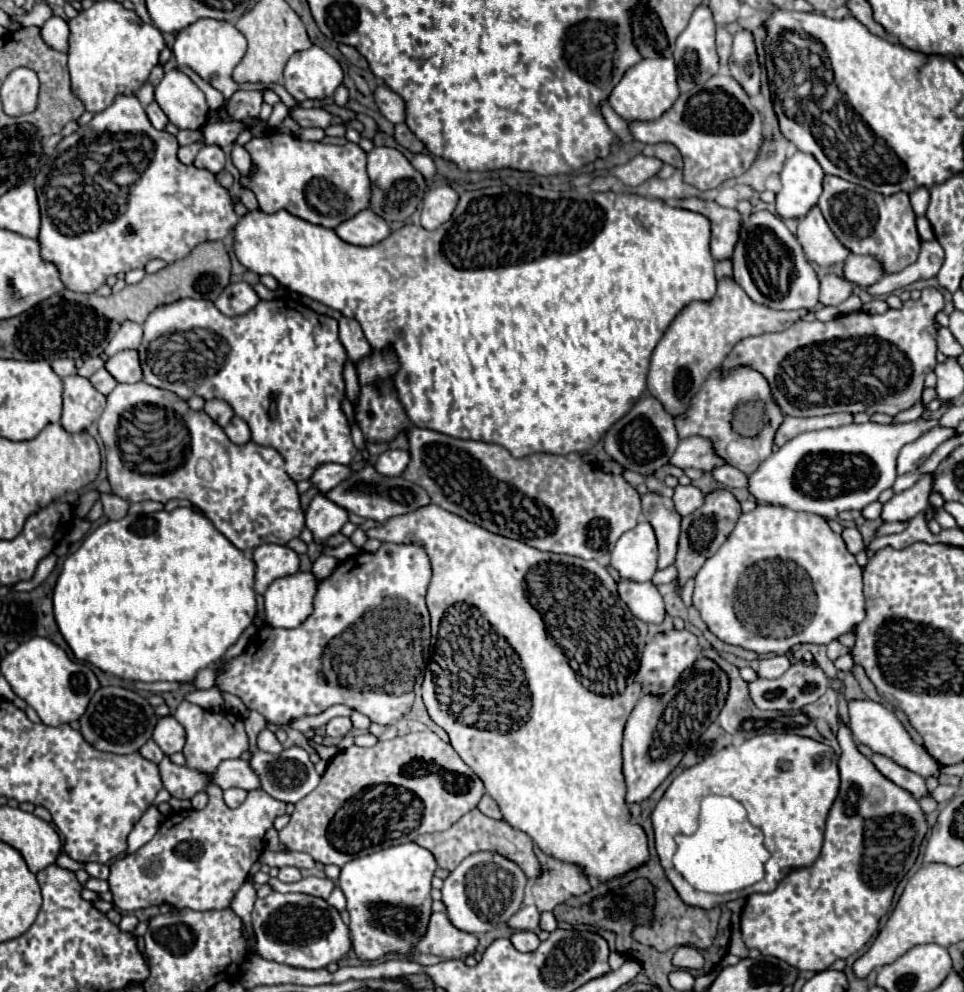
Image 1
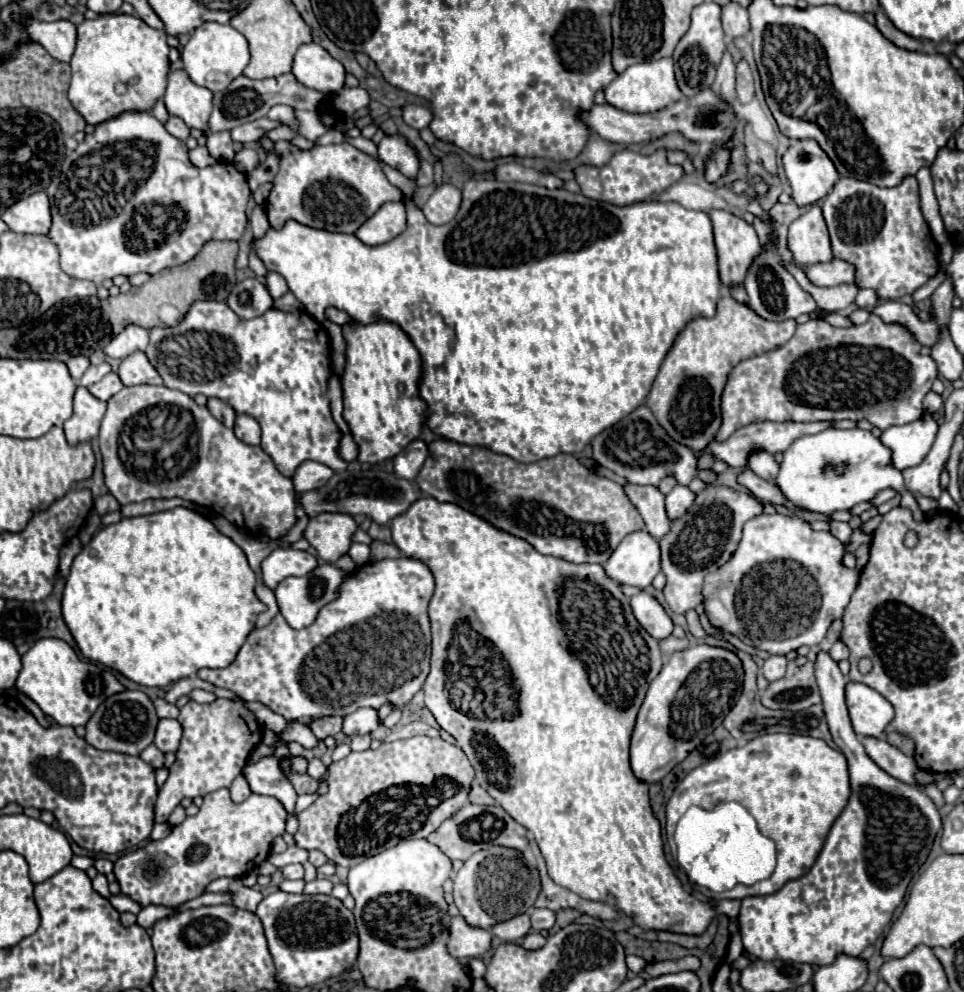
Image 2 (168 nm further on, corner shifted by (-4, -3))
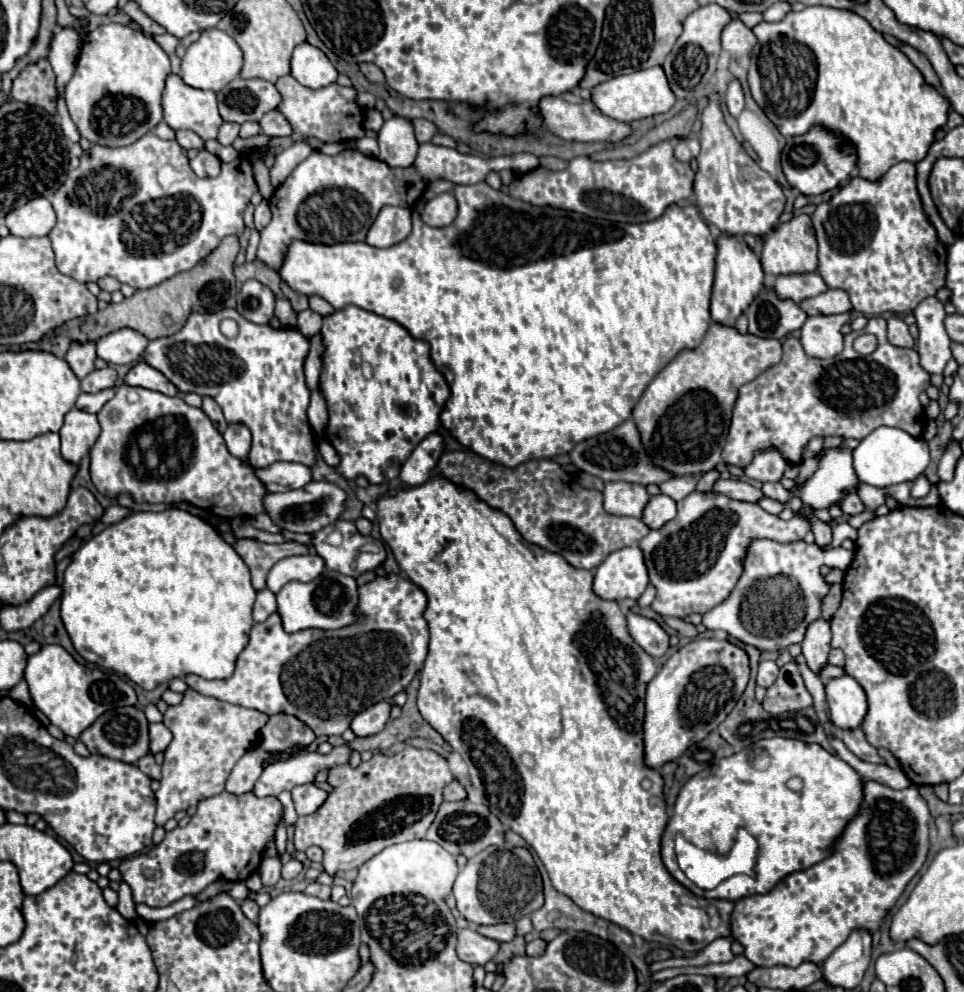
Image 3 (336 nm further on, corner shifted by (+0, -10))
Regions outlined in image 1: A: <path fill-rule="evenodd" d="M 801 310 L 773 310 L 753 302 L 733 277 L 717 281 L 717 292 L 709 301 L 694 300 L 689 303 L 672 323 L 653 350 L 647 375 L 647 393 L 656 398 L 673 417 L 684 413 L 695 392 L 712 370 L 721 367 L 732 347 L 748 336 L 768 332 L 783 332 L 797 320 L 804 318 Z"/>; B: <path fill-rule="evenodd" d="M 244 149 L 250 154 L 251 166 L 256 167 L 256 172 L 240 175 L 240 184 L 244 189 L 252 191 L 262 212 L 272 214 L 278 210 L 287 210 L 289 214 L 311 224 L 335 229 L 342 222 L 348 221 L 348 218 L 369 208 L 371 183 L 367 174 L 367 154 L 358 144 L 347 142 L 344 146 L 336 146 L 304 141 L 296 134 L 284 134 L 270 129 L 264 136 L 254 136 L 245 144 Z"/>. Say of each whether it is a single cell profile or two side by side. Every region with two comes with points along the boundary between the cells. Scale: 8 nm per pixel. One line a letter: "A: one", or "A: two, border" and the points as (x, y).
A: one
B: one

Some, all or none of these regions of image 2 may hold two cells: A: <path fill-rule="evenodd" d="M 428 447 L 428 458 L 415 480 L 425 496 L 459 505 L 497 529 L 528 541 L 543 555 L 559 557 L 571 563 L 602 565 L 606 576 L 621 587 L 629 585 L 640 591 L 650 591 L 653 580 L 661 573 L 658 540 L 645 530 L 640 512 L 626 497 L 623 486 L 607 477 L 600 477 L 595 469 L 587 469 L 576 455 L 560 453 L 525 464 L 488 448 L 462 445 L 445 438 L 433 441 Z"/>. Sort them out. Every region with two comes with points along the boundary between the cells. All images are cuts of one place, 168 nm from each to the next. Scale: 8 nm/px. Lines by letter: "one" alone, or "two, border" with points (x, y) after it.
A: two, border (644, 530), (630, 532), (613, 549), (603, 566)

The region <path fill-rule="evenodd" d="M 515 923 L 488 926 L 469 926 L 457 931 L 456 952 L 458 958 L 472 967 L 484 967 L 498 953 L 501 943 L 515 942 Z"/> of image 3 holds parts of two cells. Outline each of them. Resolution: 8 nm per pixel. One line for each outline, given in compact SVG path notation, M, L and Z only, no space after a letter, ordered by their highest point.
M502 923L488 926L473 925L473 930L488 939L496 940L499 943L515 942L516 925L515 923Z
M472 926L457 931L456 952L458 958L472 967L484 967L498 953L501 943L488 939L473 930Z

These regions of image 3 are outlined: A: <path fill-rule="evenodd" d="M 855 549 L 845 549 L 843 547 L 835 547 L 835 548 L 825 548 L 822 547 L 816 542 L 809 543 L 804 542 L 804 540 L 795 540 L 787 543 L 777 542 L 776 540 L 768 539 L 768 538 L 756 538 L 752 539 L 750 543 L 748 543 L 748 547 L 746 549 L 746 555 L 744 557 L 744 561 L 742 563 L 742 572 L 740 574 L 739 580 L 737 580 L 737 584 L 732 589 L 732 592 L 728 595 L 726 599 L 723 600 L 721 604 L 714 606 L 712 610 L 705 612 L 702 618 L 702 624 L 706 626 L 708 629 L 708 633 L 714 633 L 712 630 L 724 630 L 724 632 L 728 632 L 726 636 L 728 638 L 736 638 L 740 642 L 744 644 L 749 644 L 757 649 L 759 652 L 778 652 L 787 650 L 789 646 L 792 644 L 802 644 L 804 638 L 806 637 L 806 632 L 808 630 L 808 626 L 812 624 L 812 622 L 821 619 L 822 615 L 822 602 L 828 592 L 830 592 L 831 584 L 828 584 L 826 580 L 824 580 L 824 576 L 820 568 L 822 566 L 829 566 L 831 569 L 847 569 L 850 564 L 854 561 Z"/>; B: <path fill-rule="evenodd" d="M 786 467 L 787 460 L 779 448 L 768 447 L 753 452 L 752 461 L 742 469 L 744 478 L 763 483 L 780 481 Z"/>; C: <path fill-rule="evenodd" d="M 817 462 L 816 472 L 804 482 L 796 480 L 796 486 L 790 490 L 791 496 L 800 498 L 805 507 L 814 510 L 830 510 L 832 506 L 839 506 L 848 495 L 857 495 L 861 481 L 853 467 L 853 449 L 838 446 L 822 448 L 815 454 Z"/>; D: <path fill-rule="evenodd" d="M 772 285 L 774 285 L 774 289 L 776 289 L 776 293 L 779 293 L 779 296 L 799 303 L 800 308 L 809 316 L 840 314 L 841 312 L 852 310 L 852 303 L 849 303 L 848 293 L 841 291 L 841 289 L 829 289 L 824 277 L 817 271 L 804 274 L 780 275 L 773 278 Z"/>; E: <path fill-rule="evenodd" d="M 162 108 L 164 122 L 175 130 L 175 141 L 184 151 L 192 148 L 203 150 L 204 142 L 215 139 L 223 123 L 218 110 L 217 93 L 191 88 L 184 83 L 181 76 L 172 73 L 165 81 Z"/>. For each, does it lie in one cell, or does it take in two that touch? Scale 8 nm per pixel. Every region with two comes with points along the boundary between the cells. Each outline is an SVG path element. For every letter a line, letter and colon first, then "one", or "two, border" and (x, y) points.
A: one
B: one
C: one
D: two, border (828, 289), (812, 297), (807, 297), (799, 303)
E: two, border (175, 131), (177, 129), (189, 129), (204, 141)

